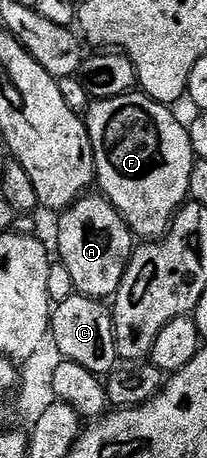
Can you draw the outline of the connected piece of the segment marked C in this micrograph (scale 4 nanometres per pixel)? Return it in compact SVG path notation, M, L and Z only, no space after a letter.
M76 294L72 298L68 298L68 302L60 302L53 309L50 317L50 336L52 344L54 340L55 346L58 347L59 357L62 360L76 362L76 366L84 366L84 370L88 370L96 377L105 377L113 372L119 363L120 357L114 341L114 318L111 309L103 301L94 300L91 296Z

